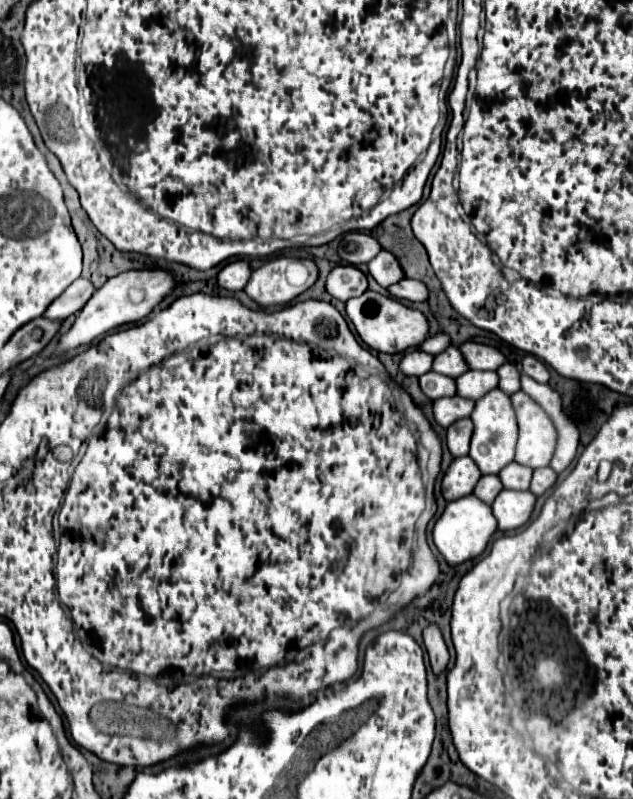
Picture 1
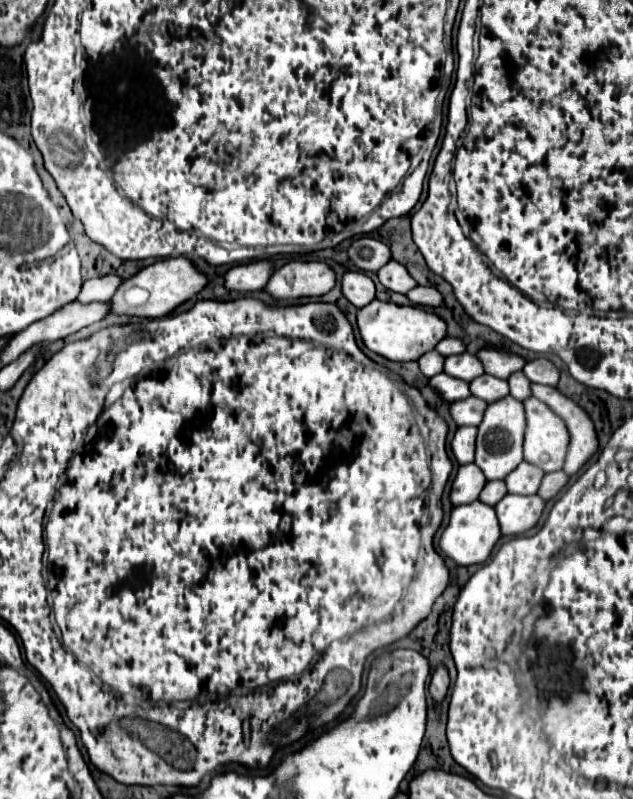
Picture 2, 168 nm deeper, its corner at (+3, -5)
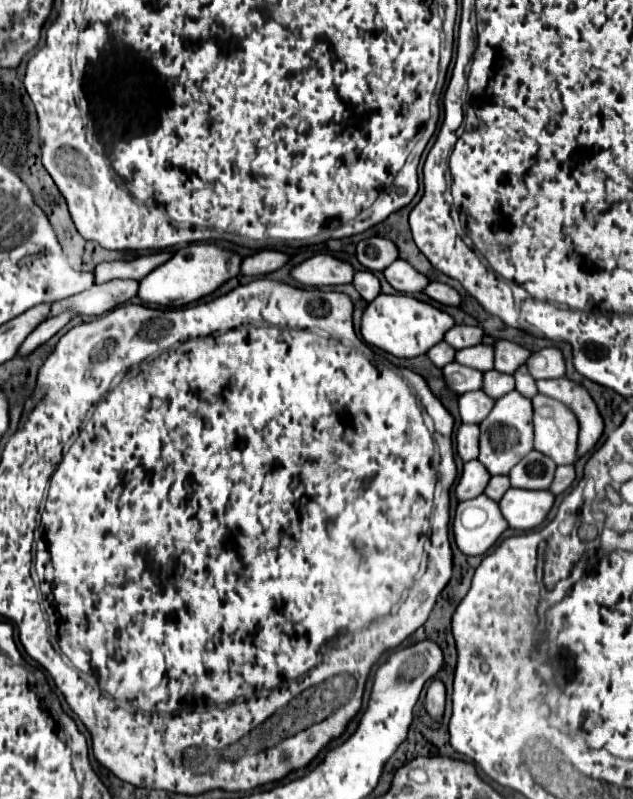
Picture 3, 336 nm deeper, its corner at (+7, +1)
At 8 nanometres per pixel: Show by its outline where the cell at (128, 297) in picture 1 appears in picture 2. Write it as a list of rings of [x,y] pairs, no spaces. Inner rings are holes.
[[[167,258],[145,266],[115,290],[109,300],[109,314],[113,316],[133,316],[133,318],[161,318],[173,312],[181,302],[193,298],[207,278],[187,260],[187,258]]]

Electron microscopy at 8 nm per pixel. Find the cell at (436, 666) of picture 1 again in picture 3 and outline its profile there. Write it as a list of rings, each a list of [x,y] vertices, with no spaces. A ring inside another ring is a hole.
[[[433,680],[427,696],[425,696],[425,710],[431,718],[441,720],[443,712],[445,712],[445,686],[441,680]]]

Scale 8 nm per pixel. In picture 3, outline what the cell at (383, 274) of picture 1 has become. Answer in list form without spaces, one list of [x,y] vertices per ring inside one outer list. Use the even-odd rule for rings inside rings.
[[[397,260],[393,262],[385,272],[387,282],[403,294],[415,294],[415,292],[423,292],[425,286],[429,284],[429,278],[421,272],[417,272],[411,264],[407,264],[405,260]]]

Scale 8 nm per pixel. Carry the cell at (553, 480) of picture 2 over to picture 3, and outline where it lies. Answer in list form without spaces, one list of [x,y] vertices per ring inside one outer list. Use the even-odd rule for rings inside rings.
[[[557,466],[557,472],[555,472],[555,480],[551,484],[551,492],[557,496],[561,492],[565,492],[575,480],[575,468],[573,466]]]

